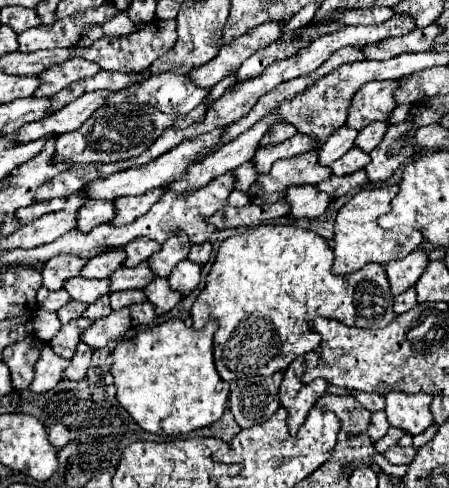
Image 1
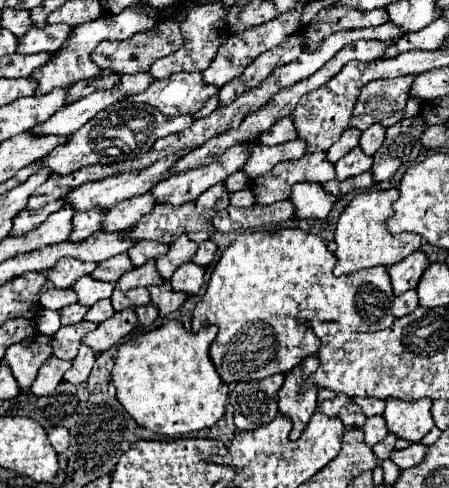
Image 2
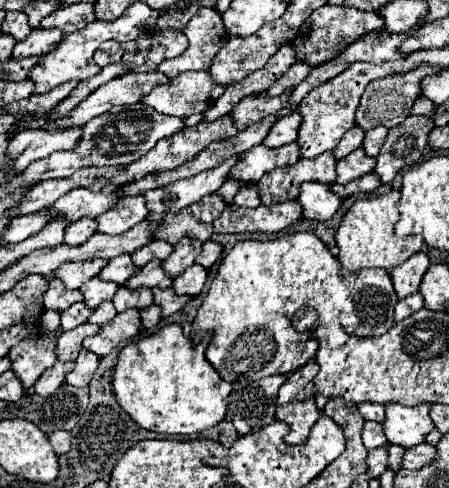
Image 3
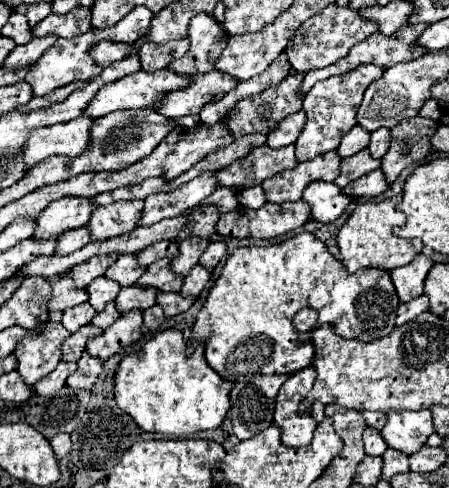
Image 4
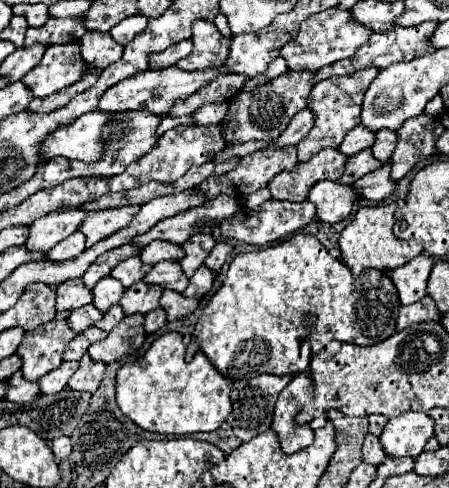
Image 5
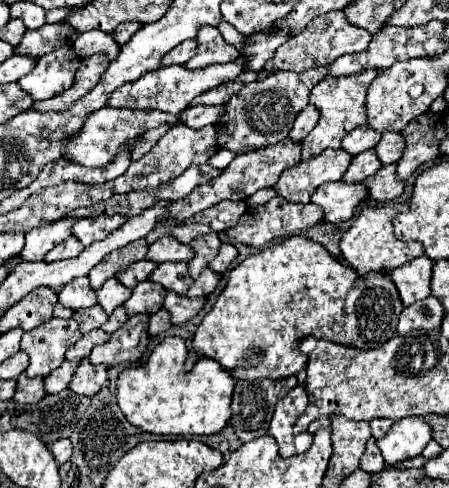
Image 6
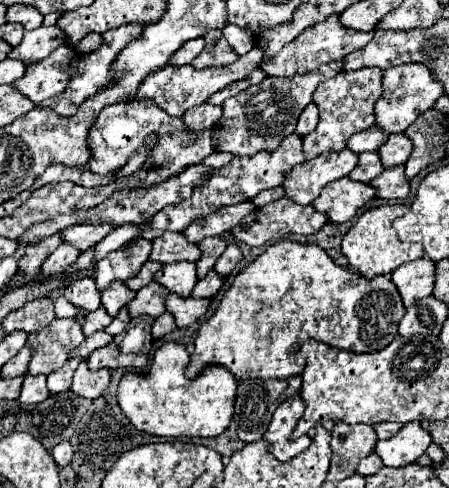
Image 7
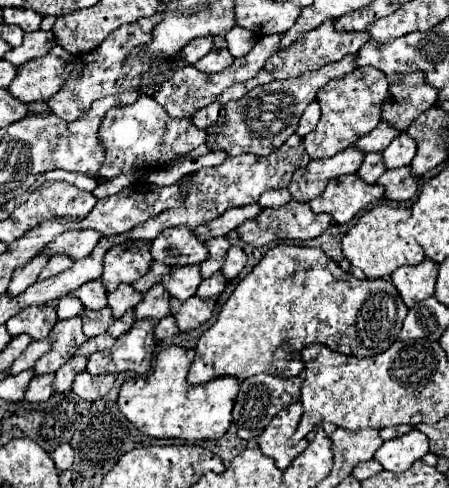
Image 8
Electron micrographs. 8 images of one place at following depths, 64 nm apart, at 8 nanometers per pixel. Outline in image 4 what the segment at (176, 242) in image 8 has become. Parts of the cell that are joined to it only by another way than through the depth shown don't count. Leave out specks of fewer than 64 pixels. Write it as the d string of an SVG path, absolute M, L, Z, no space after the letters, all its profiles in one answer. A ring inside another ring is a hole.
M164 240L164 242L156 242L148 248L144 248L142 252L136 254L136 260L140 266L150 266L152 262L160 260L160 258L174 258L178 254L178 244L176 242L170 242L170 240Z

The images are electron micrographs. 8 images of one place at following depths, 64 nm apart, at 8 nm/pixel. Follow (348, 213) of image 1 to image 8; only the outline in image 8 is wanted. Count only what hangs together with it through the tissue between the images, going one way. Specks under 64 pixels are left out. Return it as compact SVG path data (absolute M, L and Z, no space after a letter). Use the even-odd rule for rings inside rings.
M378 204L372 210L368 210L342 238L342 252L346 260L364 272L366 278L386 278L396 268L404 264L418 264L424 260L424 250L416 244L406 244L400 240L396 224L400 220L406 220L410 216L408 208L392 208L386 204Z

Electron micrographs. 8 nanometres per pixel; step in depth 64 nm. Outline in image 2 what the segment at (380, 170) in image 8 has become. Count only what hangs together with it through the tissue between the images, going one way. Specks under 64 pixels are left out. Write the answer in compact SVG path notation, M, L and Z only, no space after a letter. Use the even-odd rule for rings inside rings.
M356 146L352 152L348 152L348 156L342 156L334 166L336 166L336 178L346 180L346 178L352 178L352 176L358 176L358 174L370 170L372 158L366 156L362 152L362 148Z

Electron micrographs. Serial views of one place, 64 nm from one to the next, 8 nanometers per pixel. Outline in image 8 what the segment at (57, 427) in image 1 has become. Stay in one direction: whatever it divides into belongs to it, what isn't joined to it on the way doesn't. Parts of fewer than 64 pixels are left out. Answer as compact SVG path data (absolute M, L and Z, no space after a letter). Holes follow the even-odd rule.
M60 444L54 452L52 452L52 460L56 464L56 468L62 472L66 468L72 466L72 460L74 460L74 452L72 452L72 446L70 444Z

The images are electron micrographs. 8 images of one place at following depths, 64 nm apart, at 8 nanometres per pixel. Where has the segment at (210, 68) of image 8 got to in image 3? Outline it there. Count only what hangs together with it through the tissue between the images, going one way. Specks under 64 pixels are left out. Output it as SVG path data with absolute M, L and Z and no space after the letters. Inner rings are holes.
M200 8L182 32L190 42L188 48L180 56L164 60L164 64L158 64L156 68L156 72L162 72L168 78L186 70L208 70L216 52L230 38L222 24L222 14L218 14L216 8Z

